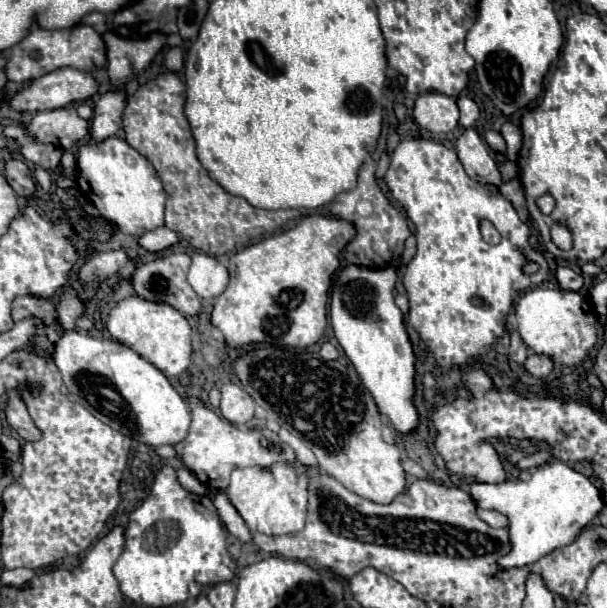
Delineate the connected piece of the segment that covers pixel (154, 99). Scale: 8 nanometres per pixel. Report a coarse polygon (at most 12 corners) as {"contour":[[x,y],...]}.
{"contour":[[174,72],[140,86],[126,142],[166,190],[166,226],[206,254],[246,248],[282,214],[256,210],[196,158]]}

